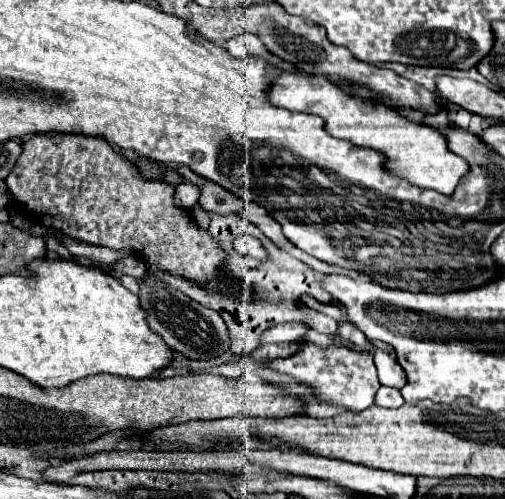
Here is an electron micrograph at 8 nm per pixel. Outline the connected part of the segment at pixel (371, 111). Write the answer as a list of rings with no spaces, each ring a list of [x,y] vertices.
[[[242,33],[226,41],[224,49],[236,57],[244,57],[244,53],[266,57],[274,67],[282,69],[280,77],[274,81],[270,89],[270,99],[276,107],[320,115],[326,121],[326,131],[330,135],[338,139],[346,139],[358,147],[370,147],[370,149],[382,151],[390,159],[390,169],[394,169],[398,177],[410,183],[418,183],[420,187],[426,187],[426,189],[436,189],[442,195],[452,195],[462,175],[466,175],[468,171],[466,161],[462,161],[458,155],[448,151],[446,141],[442,139],[438,129],[432,129],[422,123],[414,123],[408,117],[404,117],[400,111],[386,107],[382,103],[372,105],[358,97],[346,95],[344,91],[334,87],[326,77],[306,75],[300,69],[294,69],[294,65],[288,65],[282,59],[272,57],[254,33]]]

